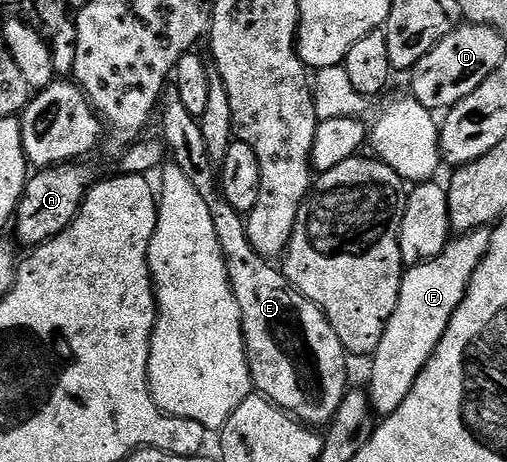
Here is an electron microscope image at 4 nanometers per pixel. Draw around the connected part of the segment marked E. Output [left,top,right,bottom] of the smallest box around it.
[161,84,349,428]

